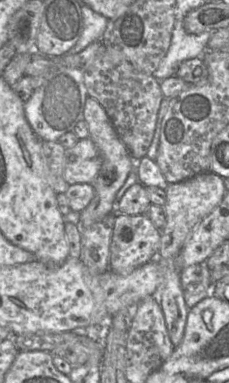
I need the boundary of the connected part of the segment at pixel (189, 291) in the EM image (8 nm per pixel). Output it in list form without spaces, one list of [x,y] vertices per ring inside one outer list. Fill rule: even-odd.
[[[194,264],[181,269],[181,287],[189,309],[211,293],[210,271],[205,264]]]

